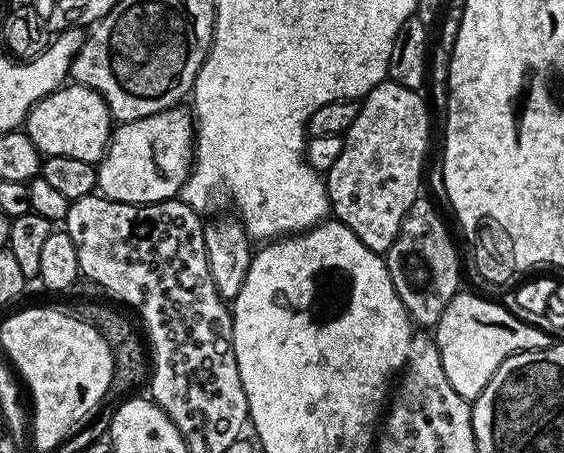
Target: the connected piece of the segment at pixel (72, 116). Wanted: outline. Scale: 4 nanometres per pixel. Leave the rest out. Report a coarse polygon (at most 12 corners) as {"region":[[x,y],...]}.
{"region":[[65,84],[23,132],[47,157],[99,163],[114,129],[104,97]]}

